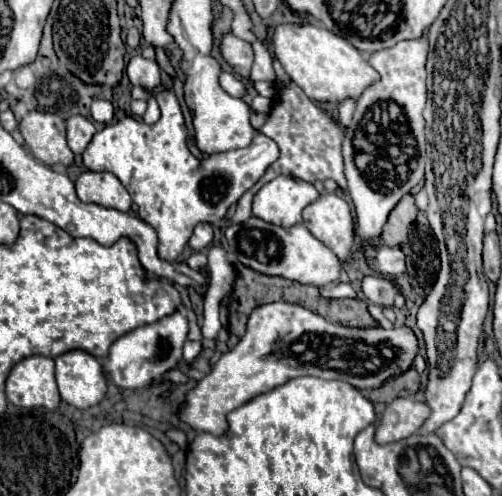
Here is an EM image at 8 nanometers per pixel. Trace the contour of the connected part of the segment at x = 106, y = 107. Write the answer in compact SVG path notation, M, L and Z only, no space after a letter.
M96 100L90 108L90 114L92 114L92 120L94 122L102 122L102 124L110 124L112 118L114 118L114 110L112 110L112 102L106 102L106 100Z

